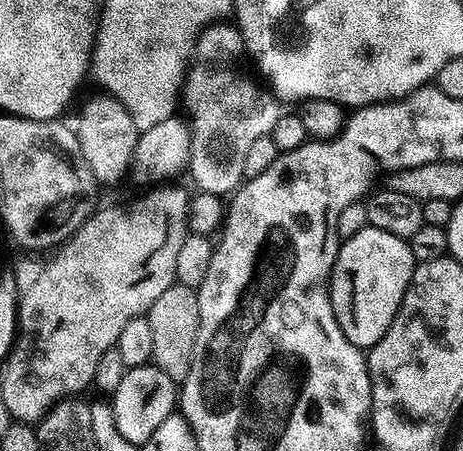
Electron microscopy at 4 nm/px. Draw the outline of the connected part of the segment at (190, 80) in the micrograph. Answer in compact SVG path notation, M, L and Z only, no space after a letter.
M219 19L200 30L181 90L181 109L191 126L189 174L202 192L220 195L234 194L243 184L249 146L256 139L270 137L281 112L280 98L246 73L243 37L238 25L227 23Z

